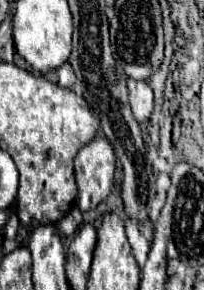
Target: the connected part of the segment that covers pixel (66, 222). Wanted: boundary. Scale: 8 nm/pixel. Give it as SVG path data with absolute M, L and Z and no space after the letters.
M73 207L71 213L67 213L67 215L65 215L65 217L63 217L55 227L59 229L59 235L61 235L61 237L73 237L81 223L83 223L81 211L79 211L77 207Z

